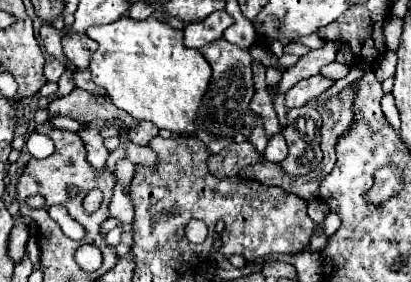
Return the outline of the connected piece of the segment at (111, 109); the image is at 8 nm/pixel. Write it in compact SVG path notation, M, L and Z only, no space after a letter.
M74 87L74 91L70 95L52 101L46 109L48 109L50 117L56 117L56 115L72 117L80 125L90 125L96 121L110 123L112 119L120 119L128 127L138 123L136 119L128 117L126 111L120 111L110 99L96 99L94 95L90 95L88 91L78 89L78 87Z

